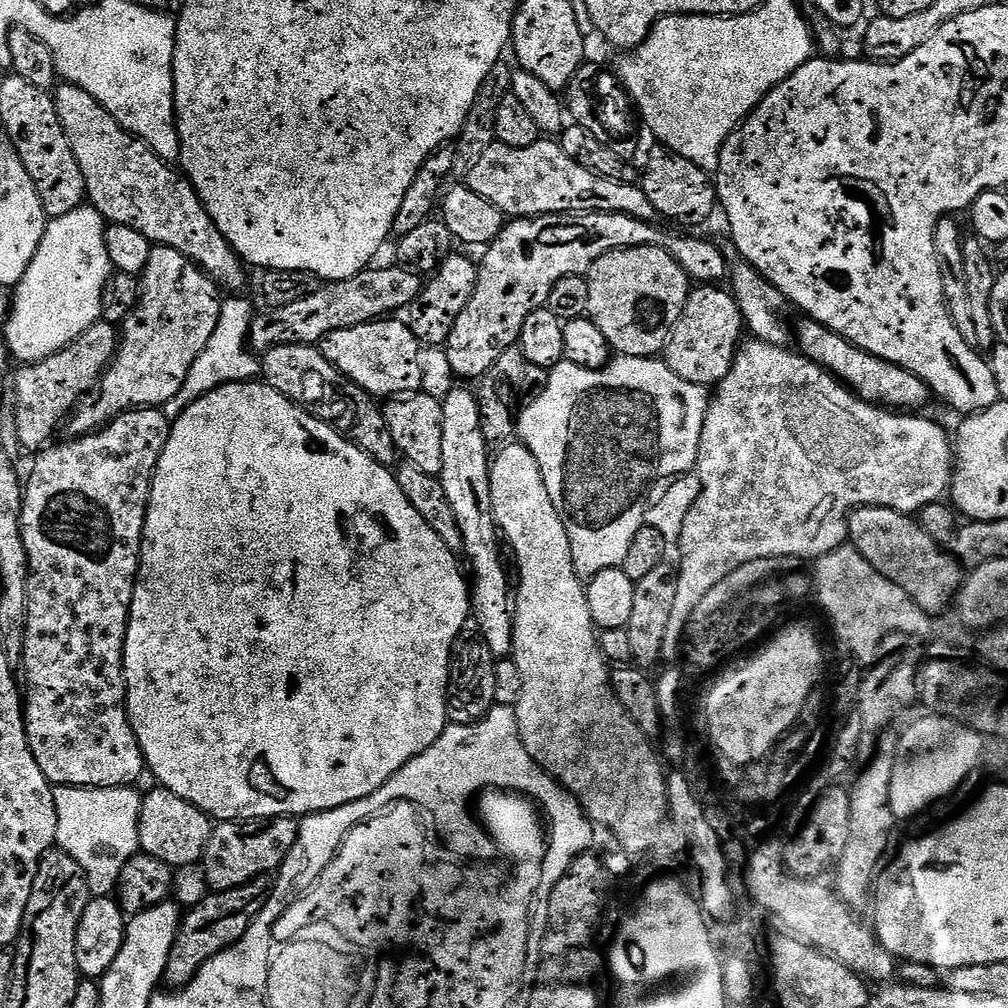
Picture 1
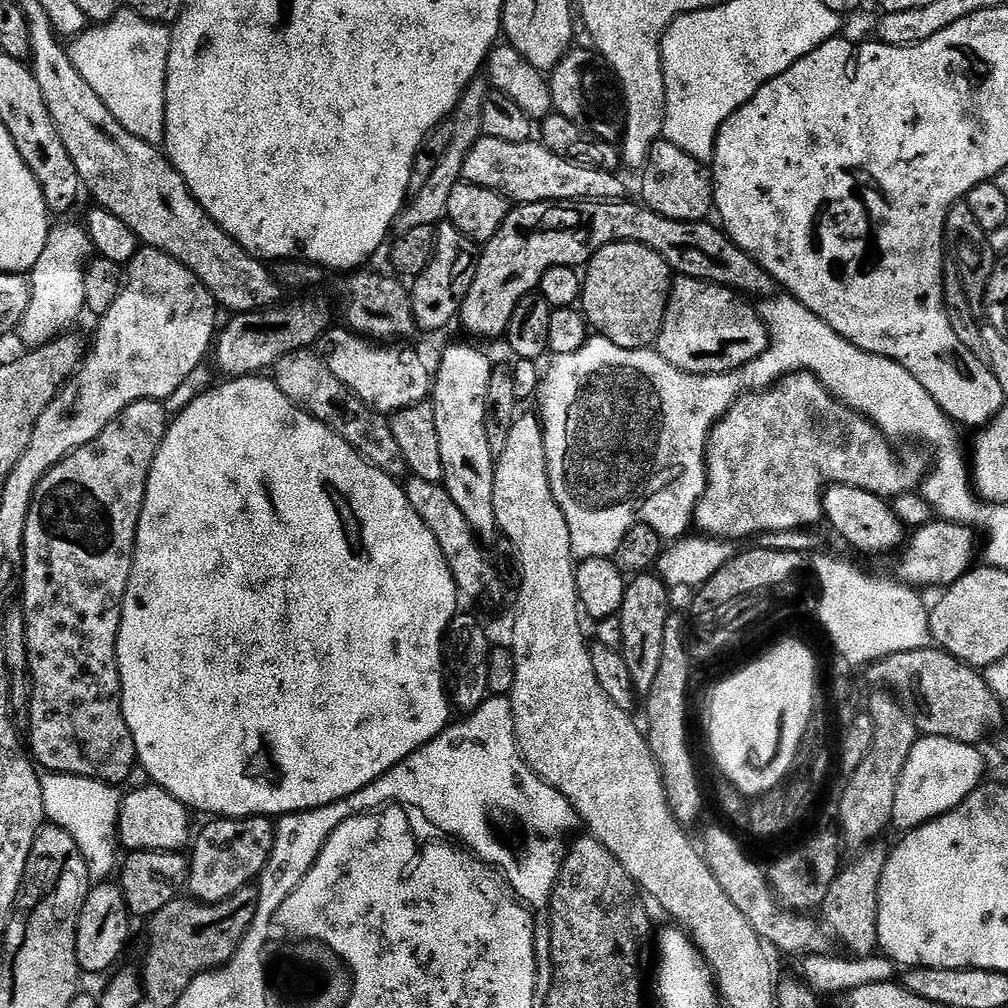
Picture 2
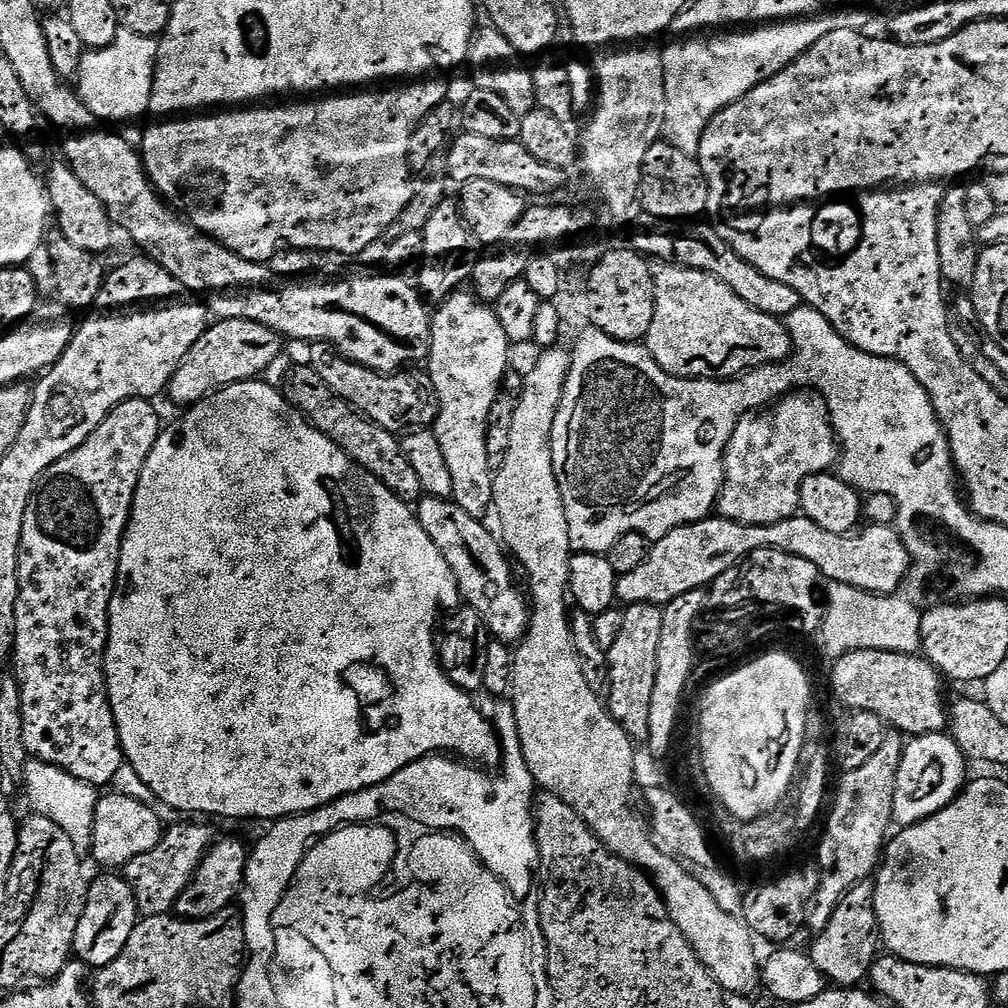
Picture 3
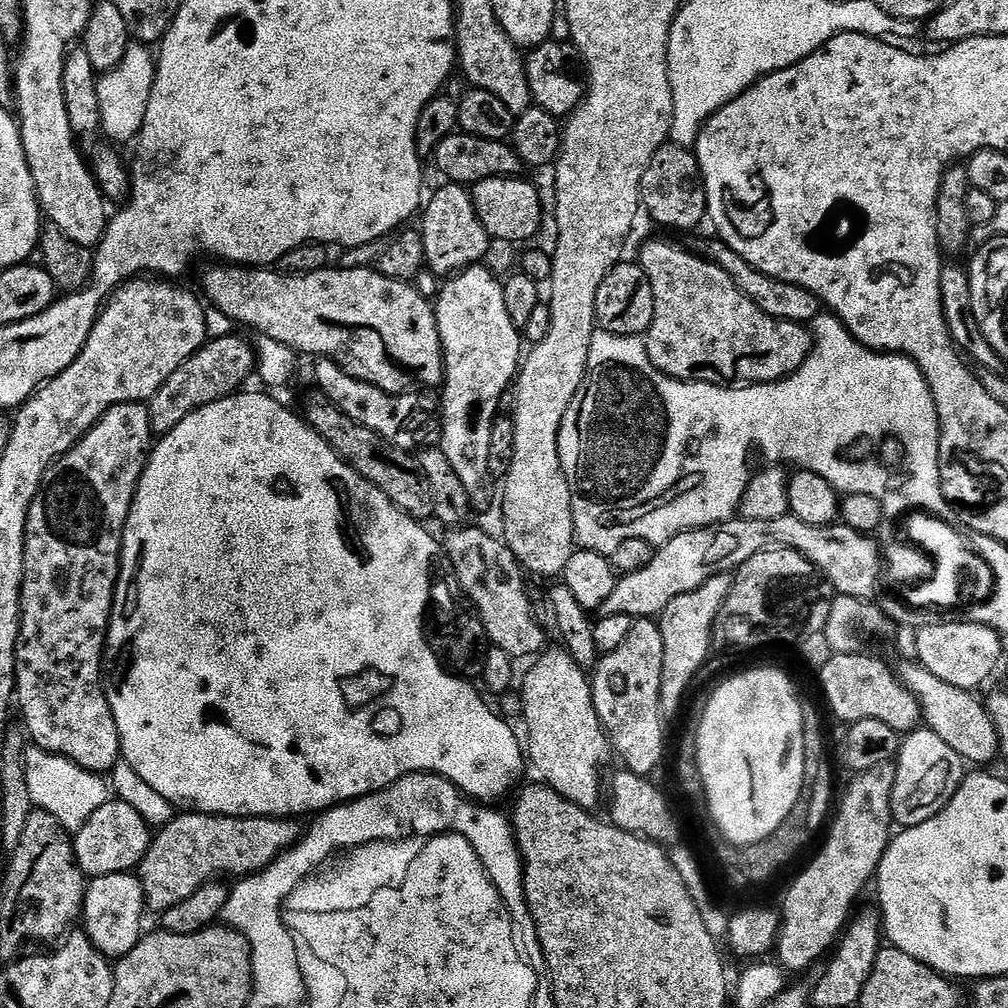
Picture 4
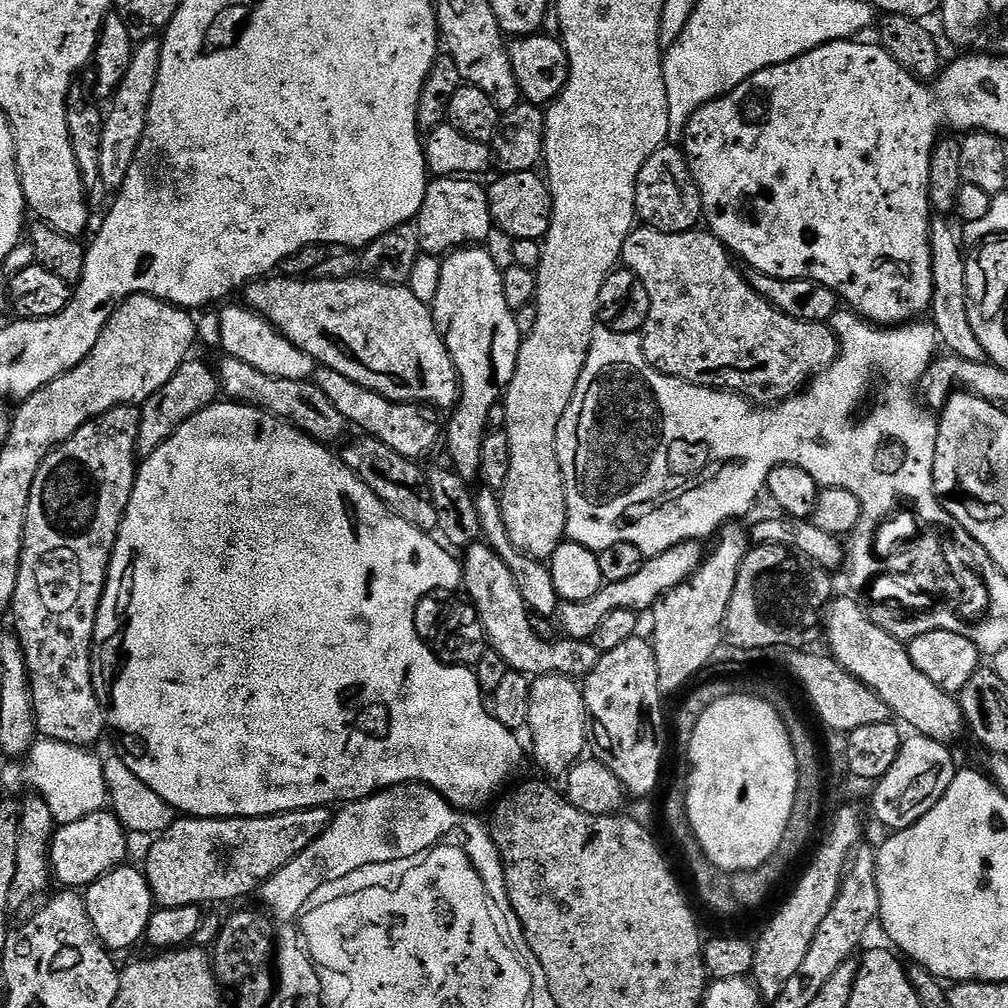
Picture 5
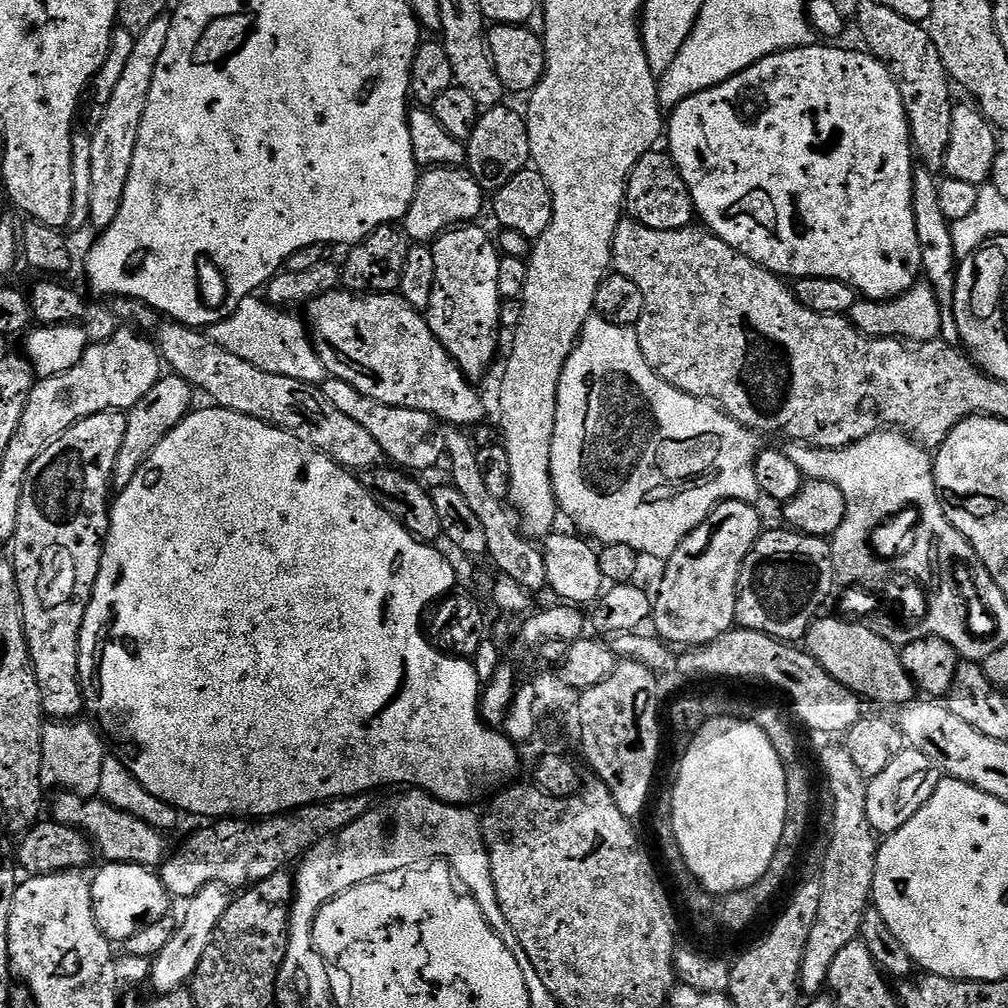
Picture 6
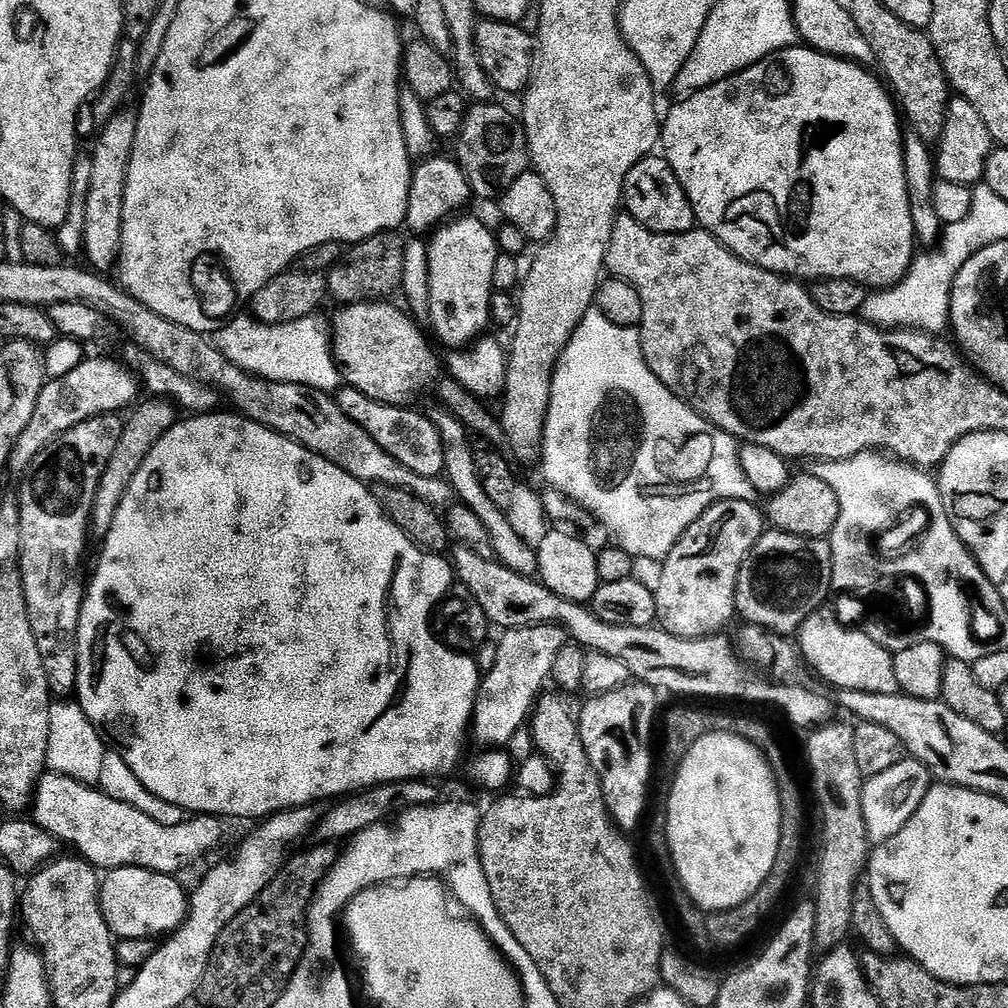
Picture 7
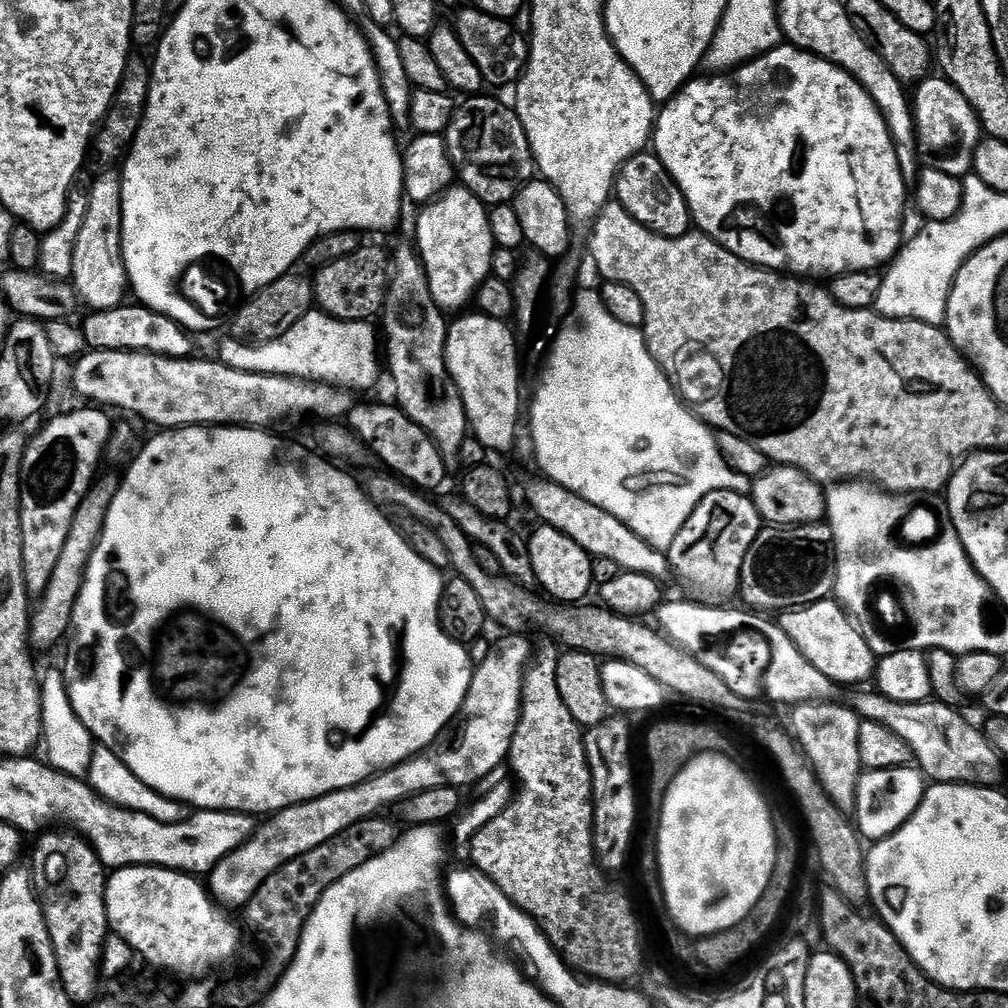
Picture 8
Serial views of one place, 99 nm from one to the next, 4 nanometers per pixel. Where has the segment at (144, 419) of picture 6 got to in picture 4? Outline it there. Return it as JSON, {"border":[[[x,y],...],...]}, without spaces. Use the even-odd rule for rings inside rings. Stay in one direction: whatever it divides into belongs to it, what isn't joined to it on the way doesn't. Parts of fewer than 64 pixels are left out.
{"border":[[[220,336],[209,339],[147,401],[150,414],[150,426],[157,437],[170,434],[178,422],[182,422],[198,408],[225,400],[227,396],[239,393],[245,387],[248,375],[253,375],[256,366],[256,350],[251,343],[247,344],[240,336]]]}

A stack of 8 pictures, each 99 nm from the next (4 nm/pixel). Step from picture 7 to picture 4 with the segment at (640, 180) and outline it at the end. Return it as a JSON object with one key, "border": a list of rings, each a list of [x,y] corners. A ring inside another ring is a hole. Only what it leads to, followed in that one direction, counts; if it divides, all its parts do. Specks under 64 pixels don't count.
{"border":[[[671,142],[662,145],[654,158],[650,158],[646,174],[642,174],[640,202],[646,216],[648,212],[649,218],[664,228],[677,228],[680,232],[688,232],[700,223],[705,223],[708,199],[704,193],[704,181],[700,178],[695,151]]]}

